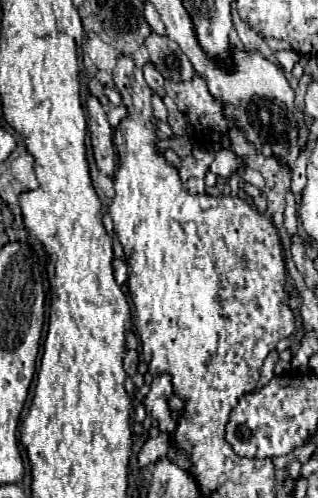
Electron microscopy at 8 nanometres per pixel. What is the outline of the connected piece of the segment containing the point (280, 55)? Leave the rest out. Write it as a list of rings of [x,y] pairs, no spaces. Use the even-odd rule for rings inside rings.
[[[285,50],[285,52],[275,52],[275,58],[279,60],[281,68],[285,72],[291,72],[291,68],[299,62],[299,54],[295,54],[293,50]]]

